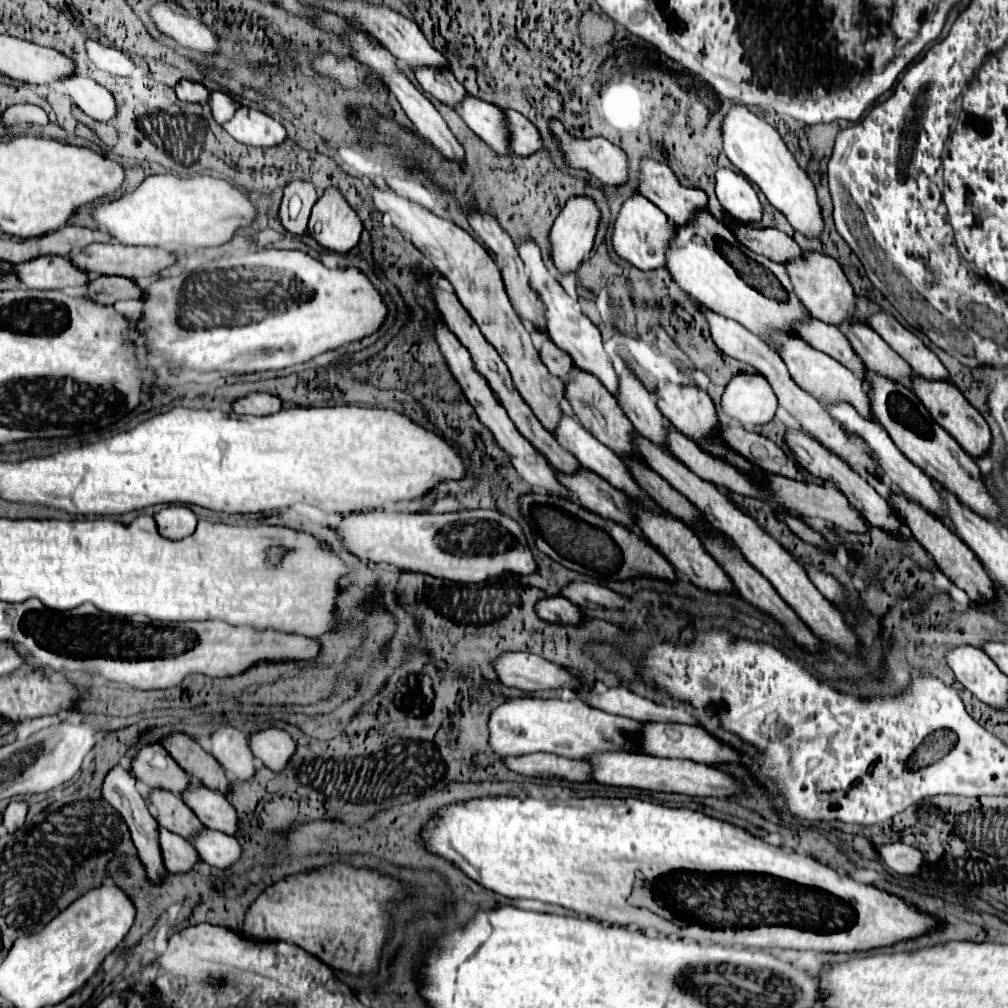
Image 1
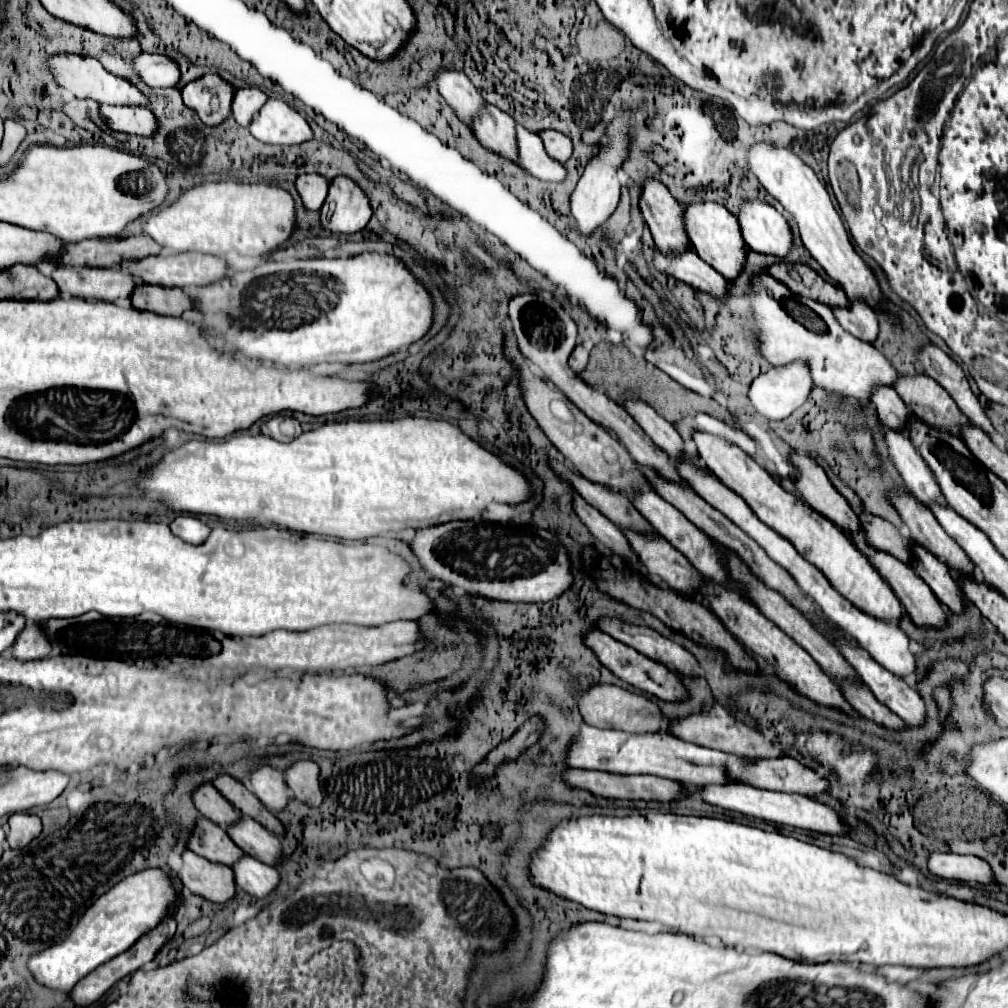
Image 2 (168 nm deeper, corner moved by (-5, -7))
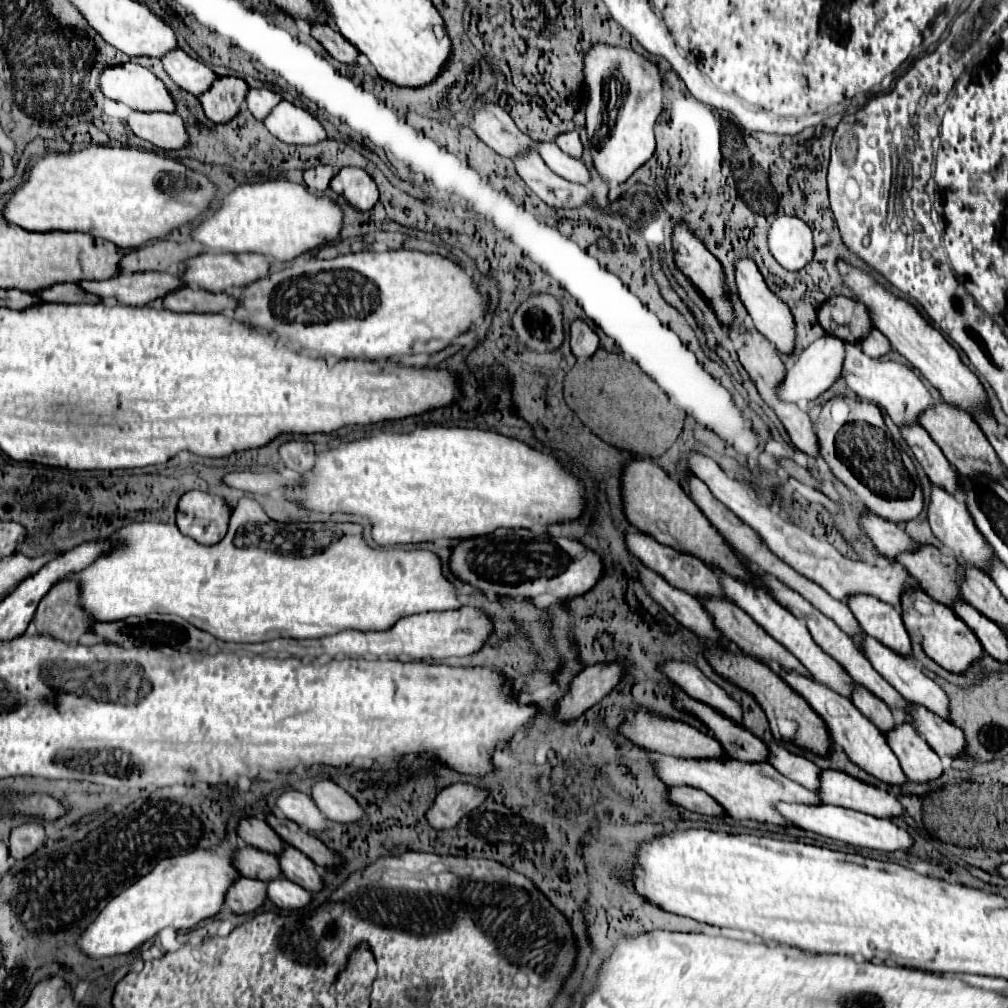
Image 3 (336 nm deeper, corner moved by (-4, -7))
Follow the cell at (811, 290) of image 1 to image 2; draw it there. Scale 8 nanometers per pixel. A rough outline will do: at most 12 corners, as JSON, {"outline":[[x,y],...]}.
{"outline":[[862,299],[834,305],[836,321],[854,337],[872,343],[878,317]]}

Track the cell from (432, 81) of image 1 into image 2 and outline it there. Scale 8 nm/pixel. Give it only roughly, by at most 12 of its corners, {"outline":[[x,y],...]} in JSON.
{"outline":[[484,103],[470,129],[478,141],[516,161],[514,119]]}

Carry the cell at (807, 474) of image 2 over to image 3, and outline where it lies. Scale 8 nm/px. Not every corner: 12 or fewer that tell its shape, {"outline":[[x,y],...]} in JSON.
{"outline":[[925,591],[903,595],[911,637],[945,671],[983,655],[977,635]]}

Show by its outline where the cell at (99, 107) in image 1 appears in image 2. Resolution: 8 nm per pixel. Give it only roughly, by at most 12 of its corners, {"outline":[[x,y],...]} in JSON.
{"outline":[[100,105],[100,119],[128,135],[152,135],[142,105]]}

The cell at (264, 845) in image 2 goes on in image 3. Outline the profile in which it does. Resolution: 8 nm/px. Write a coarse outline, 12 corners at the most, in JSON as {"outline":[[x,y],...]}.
{"outline":[[287,847],[279,855],[289,881],[303,889],[325,889],[315,863],[299,849]]}

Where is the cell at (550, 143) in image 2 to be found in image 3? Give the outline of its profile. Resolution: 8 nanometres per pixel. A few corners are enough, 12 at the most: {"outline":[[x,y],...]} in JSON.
{"outline":[[577,131],[559,135],[557,145],[571,157],[581,157]]}

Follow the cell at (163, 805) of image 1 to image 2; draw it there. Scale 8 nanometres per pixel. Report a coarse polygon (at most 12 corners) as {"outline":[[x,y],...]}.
{"outline":[[206,817],[188,833],[186,847],[208,861],[232,865],[242,853]]}

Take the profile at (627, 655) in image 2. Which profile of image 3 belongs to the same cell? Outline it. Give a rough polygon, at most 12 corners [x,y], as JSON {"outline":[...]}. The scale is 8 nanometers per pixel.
{"outline":[[679,687],[679,707],[715,733],[739,761],[767,761],[769,749],[753,733],[725,719]]}

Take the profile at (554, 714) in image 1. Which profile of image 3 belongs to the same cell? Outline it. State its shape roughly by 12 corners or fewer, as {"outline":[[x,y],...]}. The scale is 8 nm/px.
{"outline":[[651,753],[667,785],[703,789],[733,819],[793,827],[819,797],[769,763]]}

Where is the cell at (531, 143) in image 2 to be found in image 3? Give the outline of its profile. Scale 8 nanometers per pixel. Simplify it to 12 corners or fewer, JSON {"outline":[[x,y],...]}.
{"outline":[[541,143],[539,155],[563,179],[587,185],[591,173],[581,159],[555,143]]}

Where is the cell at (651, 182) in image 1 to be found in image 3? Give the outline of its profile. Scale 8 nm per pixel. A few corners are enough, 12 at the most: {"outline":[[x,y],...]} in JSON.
{"outline":[[751,259],[737,263],[739,299],[781,355],[795,349],[789,305]]}

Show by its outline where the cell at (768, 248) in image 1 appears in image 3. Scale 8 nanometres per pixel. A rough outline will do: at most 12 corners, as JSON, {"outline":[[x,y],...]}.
{"outline":[[847,297],[823,303],[827,333],[859,343],[873,329],[867,307]]}

